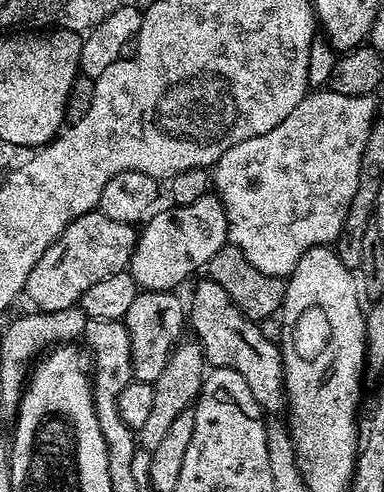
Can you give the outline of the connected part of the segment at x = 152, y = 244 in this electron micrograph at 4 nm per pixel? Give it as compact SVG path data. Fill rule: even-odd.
M206 194L193 205L168 207L161 209L159 213L156 211L142 225L144 228L138 229L135 249L131 255L131 277L140 289L149 292L178 289L178 284L185 283L187 279L190 281L198 268L199 271L206 269L213 254L217 254L217 250L221 250L221 246L228 243L227 215L218 196Z

